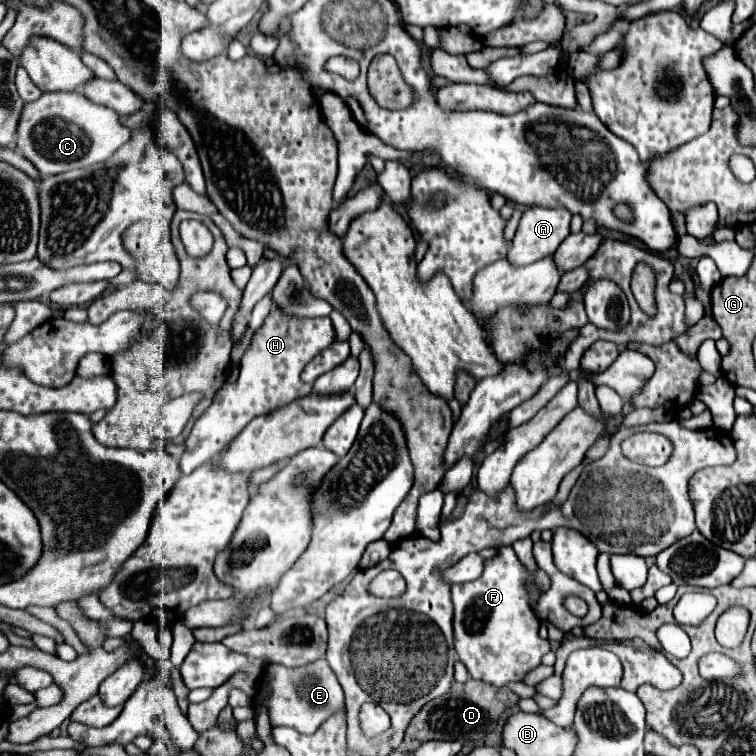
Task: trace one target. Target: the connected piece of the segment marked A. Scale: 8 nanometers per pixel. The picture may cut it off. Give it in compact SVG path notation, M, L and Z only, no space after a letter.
M525 208L515 238L509 246L507 260L511 260L513 266L527 266L539 258L553 256L559 244L569 236L569 222L571 212L567 208Z

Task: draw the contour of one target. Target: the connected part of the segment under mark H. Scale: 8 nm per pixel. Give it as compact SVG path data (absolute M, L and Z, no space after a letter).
M273 310L261 328L255 330L247 352L241 358L239 380L235 384L223 384L215 394L209 410L197 418L185 446L187 452L181 456L181 472L191 474L195 468L207 464L215 454L223 450L253 418L269 414L283 404L311 394L311 386L301 382L303 368L331 346L333 326L329 318L287 318L281 310Z

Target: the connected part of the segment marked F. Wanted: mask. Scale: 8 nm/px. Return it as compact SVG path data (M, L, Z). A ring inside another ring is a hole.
M503 546L495 558L485 560L483 574L477 580L451 586L455 650L471 678L485 680L493 686L505 686L513 680L521 682L523 676L539 666L541 658L551 650L549 642L541 640L537 634L541 622L531 608L527 582L539 592L545 592L549 586L549 578L543 570L527 574L515 550Z

